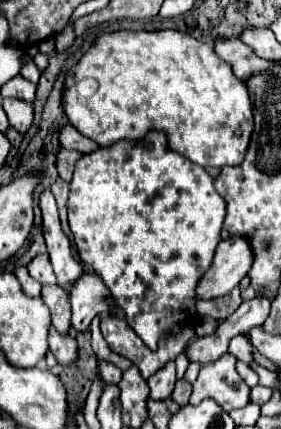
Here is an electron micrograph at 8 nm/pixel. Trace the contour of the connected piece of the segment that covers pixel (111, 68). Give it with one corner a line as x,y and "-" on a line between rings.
119,30
95,38
91,48
65,74
63,112
69,124
99,146
111,146
117,140
139,140
149,130
165,130
171,148
203,168
239,166
253,132
247,86
237,80
229,64
209,44
179,30

